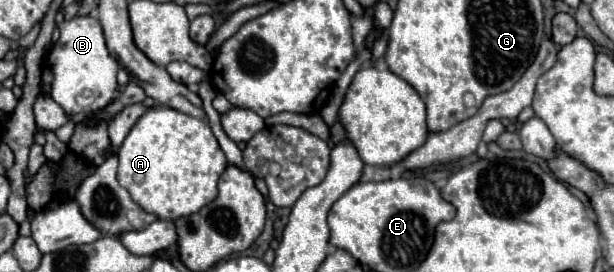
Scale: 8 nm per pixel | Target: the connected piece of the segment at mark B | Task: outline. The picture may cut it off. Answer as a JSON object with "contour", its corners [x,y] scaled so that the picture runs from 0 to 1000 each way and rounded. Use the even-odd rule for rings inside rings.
{"contour":[[[121,63],[94,92],[98,143],[75,210],[75,246],[68,261],[68,320],[91,379],[98,379],[111,415],[140,415],[166,401],[192,335],[189,268],[192,232],[179,210],[163,77],[156,63]],[[143,335],[150,379],[143,393],[127,386],[127,349]]]}

